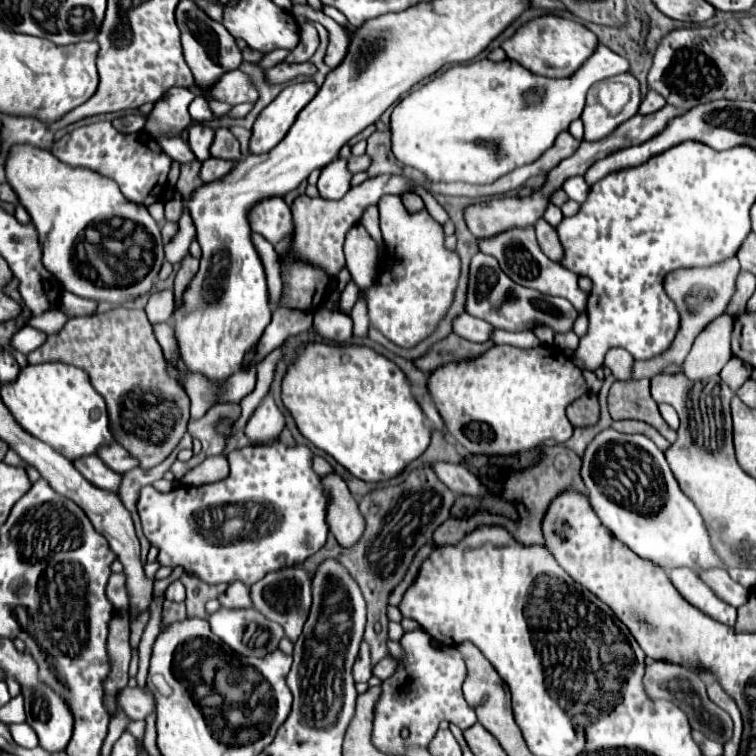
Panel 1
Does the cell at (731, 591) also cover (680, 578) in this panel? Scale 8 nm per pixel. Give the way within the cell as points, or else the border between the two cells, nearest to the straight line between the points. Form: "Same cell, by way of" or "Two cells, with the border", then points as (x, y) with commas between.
Two cells, with the border (698, 573), (702, 581), (707, 583), (722, 601), (732, 605), (737, 610)

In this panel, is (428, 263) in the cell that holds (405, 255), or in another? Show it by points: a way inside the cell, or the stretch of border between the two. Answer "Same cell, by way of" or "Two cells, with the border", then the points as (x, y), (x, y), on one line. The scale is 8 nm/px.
Same cell, by way of (426, 263)

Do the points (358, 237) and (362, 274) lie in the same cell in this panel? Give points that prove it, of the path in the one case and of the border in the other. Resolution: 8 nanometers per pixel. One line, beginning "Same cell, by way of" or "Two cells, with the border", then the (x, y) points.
Same cell, by way of (361, 256)

